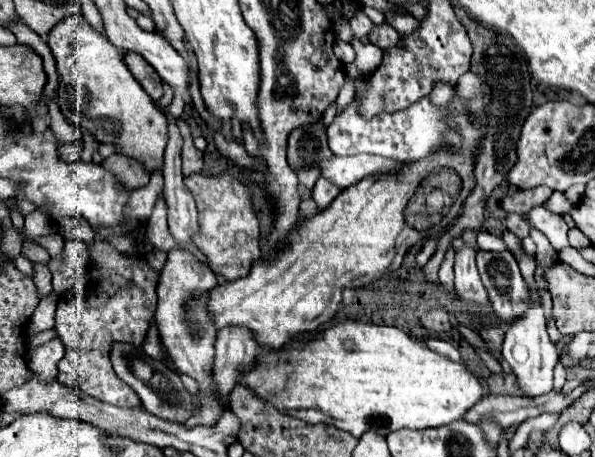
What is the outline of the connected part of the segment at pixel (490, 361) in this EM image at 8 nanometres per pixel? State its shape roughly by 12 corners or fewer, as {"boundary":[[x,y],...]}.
{"boundary":[[475,348],[491,372],[501,373],[501,364],[485,350]]}

